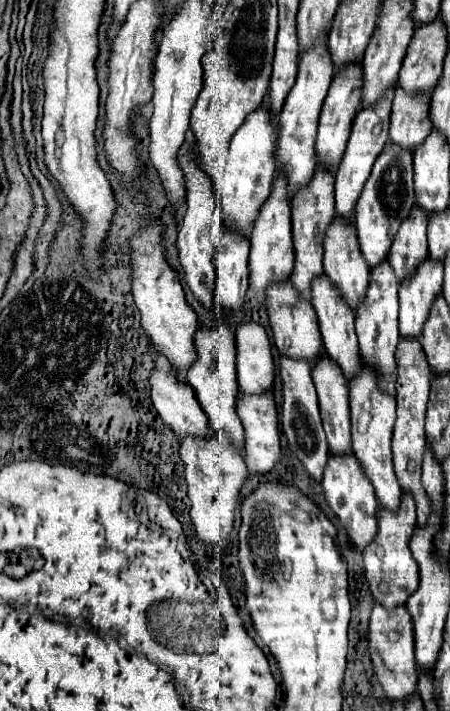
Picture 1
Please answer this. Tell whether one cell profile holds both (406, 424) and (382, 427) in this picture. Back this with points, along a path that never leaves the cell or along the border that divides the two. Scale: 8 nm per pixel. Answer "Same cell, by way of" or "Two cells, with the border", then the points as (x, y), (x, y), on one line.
Two cells, with the border (395, 397), (397, 418), (393, 429), (392, 452), (395, 475), (397, 476), (402, 492)

